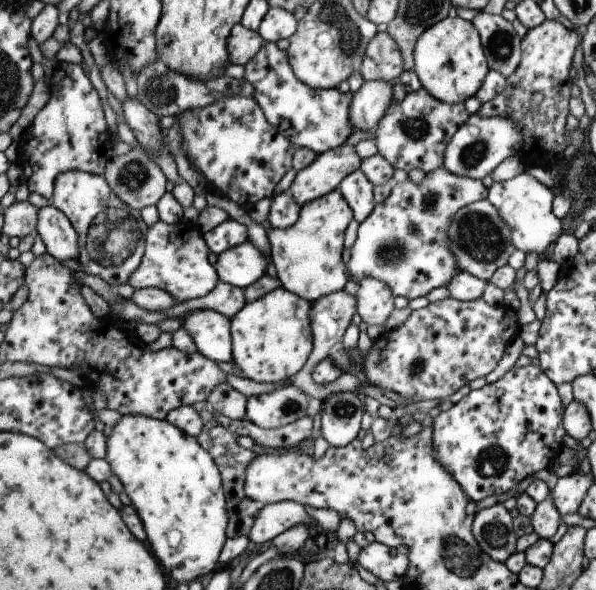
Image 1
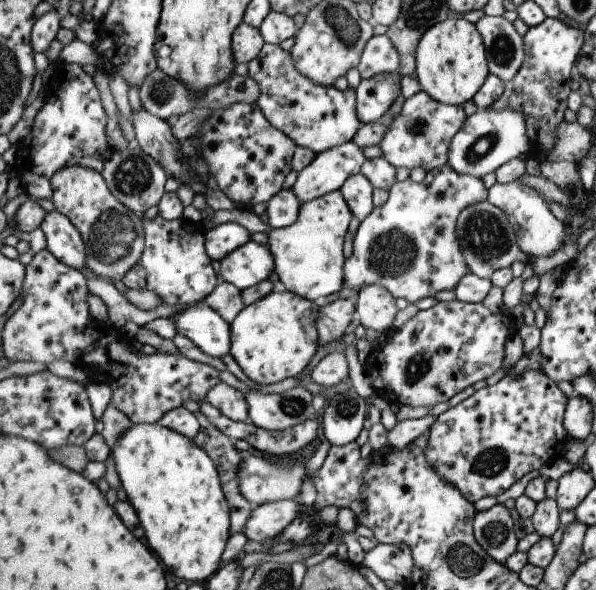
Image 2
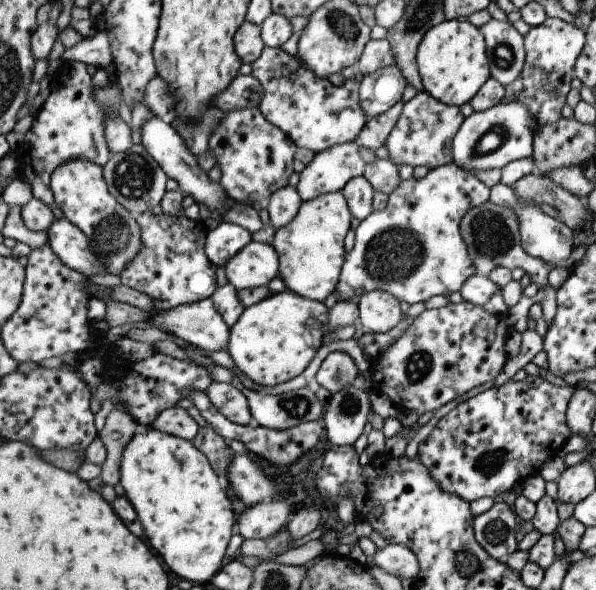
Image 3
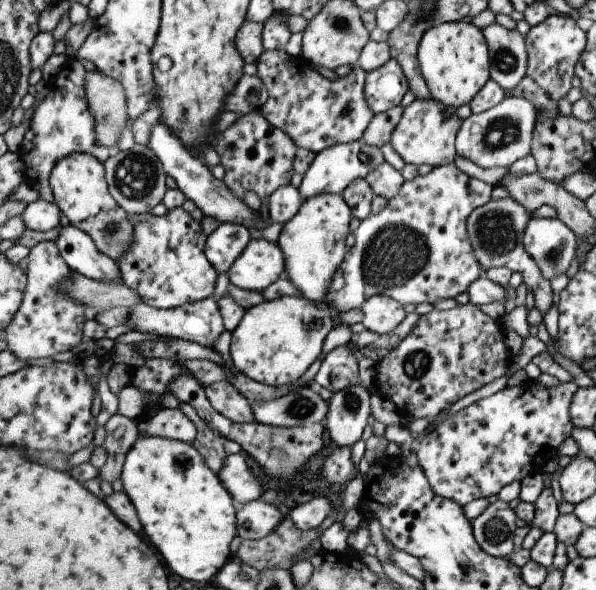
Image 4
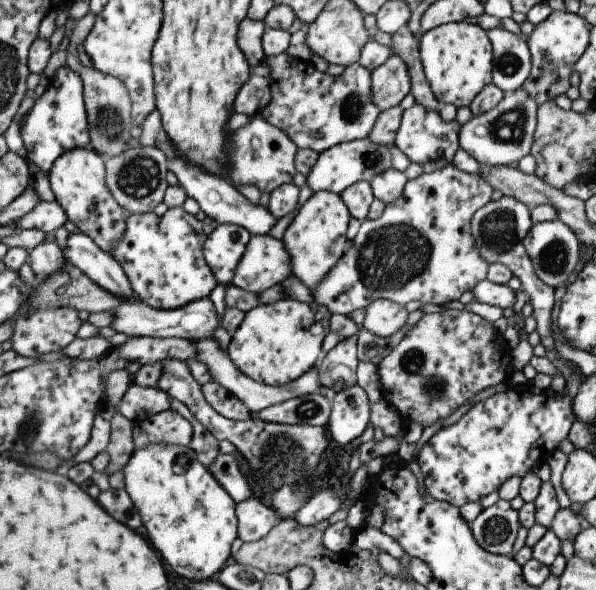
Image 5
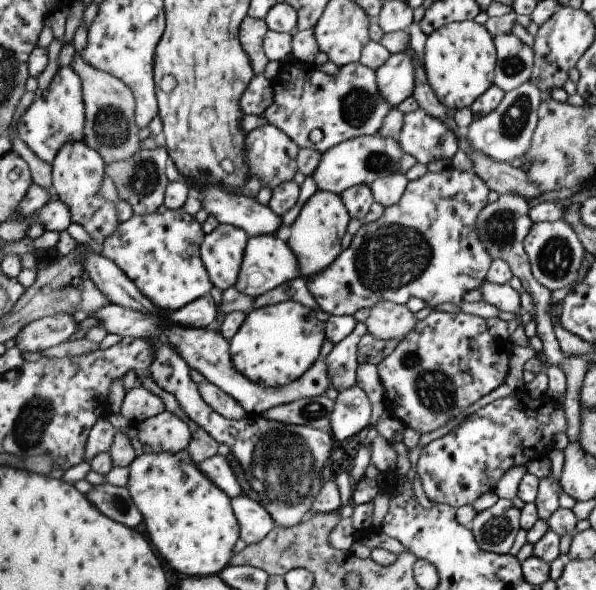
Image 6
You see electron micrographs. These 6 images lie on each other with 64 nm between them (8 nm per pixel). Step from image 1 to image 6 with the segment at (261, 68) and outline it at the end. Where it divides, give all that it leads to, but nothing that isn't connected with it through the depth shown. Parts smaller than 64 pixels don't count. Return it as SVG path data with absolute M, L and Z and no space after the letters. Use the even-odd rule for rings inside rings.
M296 60L280 63L279 72L269 82L272 102L262 112L262 118L281 130L298 149L312 149L321 154L338 143L375 135L391 109L378 96L374 71L360 63L341 66L335 75L324 74L314 64Z

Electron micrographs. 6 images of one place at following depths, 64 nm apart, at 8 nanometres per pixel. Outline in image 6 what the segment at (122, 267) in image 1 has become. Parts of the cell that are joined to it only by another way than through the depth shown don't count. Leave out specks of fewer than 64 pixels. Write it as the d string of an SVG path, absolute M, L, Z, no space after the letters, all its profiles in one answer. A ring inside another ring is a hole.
M83 141L66 143L55 154L51 164L51 187L57 193L58 201L67 208L72 223L81 225L87 236L97 244L102 244L120 224L115 204L110 199L102 198L99 192L104 168L101 156L88 148Z

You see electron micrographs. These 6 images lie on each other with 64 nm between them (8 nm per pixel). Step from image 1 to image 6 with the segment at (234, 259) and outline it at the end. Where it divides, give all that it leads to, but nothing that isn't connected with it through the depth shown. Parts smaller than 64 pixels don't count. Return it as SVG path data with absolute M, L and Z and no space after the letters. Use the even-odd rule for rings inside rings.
M258 235L249 237L244 247L241 265L235 283L232 285L239 293L248 295L251 299L271 290L284 282L299 277L293 254L288 250L285 241L274 235Z

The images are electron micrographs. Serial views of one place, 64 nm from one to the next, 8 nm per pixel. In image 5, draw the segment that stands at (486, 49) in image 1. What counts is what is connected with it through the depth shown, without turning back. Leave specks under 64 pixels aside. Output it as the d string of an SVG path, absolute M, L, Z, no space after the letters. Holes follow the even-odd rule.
M501 27L485 31L492 51L491 81L504 94L521 87L530 72L530 55L526 40L522 35L511 34Z

